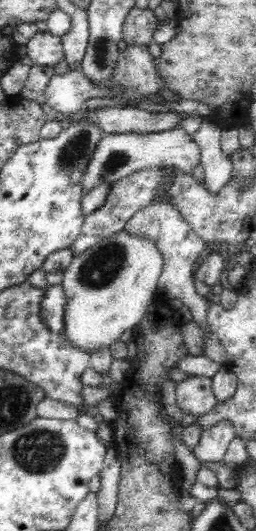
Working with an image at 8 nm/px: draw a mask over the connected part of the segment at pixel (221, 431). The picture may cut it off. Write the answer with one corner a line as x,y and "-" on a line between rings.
220,421
216,425
205,429
199,438
199,442
193,451
193,454
202,463
220,463
223,461
224,455
228,450
230,442
236,438
236,432
233,425
229,421

